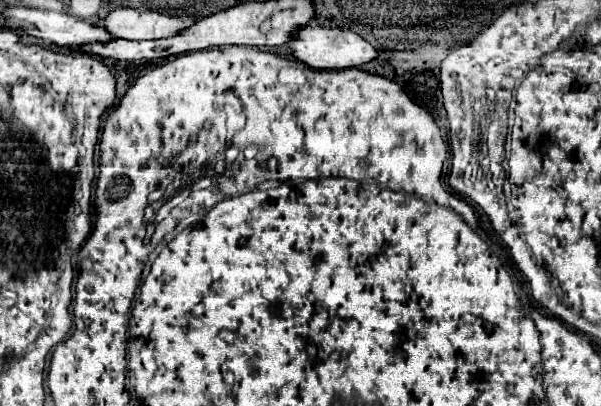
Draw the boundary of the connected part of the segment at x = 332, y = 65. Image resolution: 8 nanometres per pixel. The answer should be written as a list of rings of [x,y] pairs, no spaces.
[[[305,27],[295,33],[293,43],[289,45],[293,49],[293,55],[307,63],[313,69],[349,69],[349,67],[359,67],[363,63],[369,63],[377,57],[375,47],[365,41],[361,35],[347,31],[347,29],[323,29],[323,27]]]

